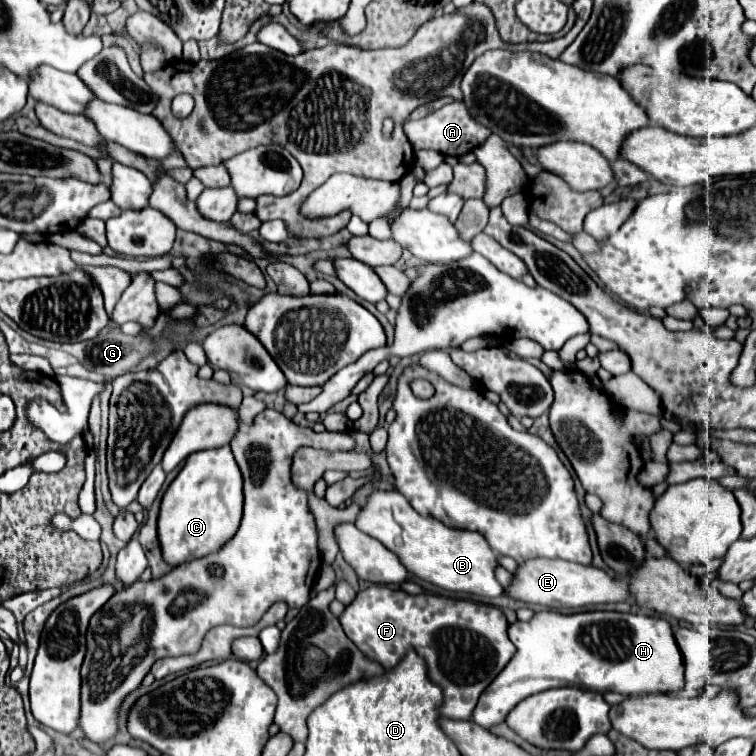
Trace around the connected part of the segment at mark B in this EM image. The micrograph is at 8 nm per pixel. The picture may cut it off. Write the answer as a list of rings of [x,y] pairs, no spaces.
[[[388,490],[388,492],[374,492],[368,500],[368,504],[362,508],[362,512],[358,514],[356,526],[366,532],[368,536],[380,540],[388,550],[392,550],[394,554],[400,556],[400,562],[418,578],[432,582],[444,590],[452,590],[452,592],[466,592],[466,594],[476,594],[476,596],[488,596],[488,598],[496,598],[504,594],[504,588],[500,586],[500,582],[496,580],[496,568],[500,566],[496,552],[490,548],[490,544],[484,540],[484,536],[480,536],[478,532],[460,532],[460,530],[452,530],[448,526],[444,526],[440,520],[434,518],[426,518],[422,514],[418,514],[410,502],[396,490]]]

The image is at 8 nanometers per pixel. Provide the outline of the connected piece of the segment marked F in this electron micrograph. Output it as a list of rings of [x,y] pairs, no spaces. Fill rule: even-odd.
[[[370,586],[356,594],[356,598],[344,608],[338,620],[346,636],[368,658],[380,662],[386,670],[394,668],[396,662],[406,654],[406,648],[412,646],[426,660],[430,680],[442,686],[444,706],[440,708],[440,712],[444,718],[450,718],[450,720],[470,720],[482,690],[496,678],[496,674],[502,672],[502,668],[514,656],[514,644],[506,634],[508,630],[506,616],[502,614],[502,610],[488,604],[454,600],[454,598],[444,598],[434,594],[412,596],[412,594],[406,594],[404,590],[390,588],[390,586]]]

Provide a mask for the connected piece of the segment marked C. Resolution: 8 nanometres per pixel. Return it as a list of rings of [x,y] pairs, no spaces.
[[[228,446],[216,450],[202,450],[188,456],[184,468],[168,486],[160,516],[158,538],[164,560],[170,566],[178,566],[186,560],[216,552],[238,530],[242,518],[242,476],[236,468],[236,460]]]

